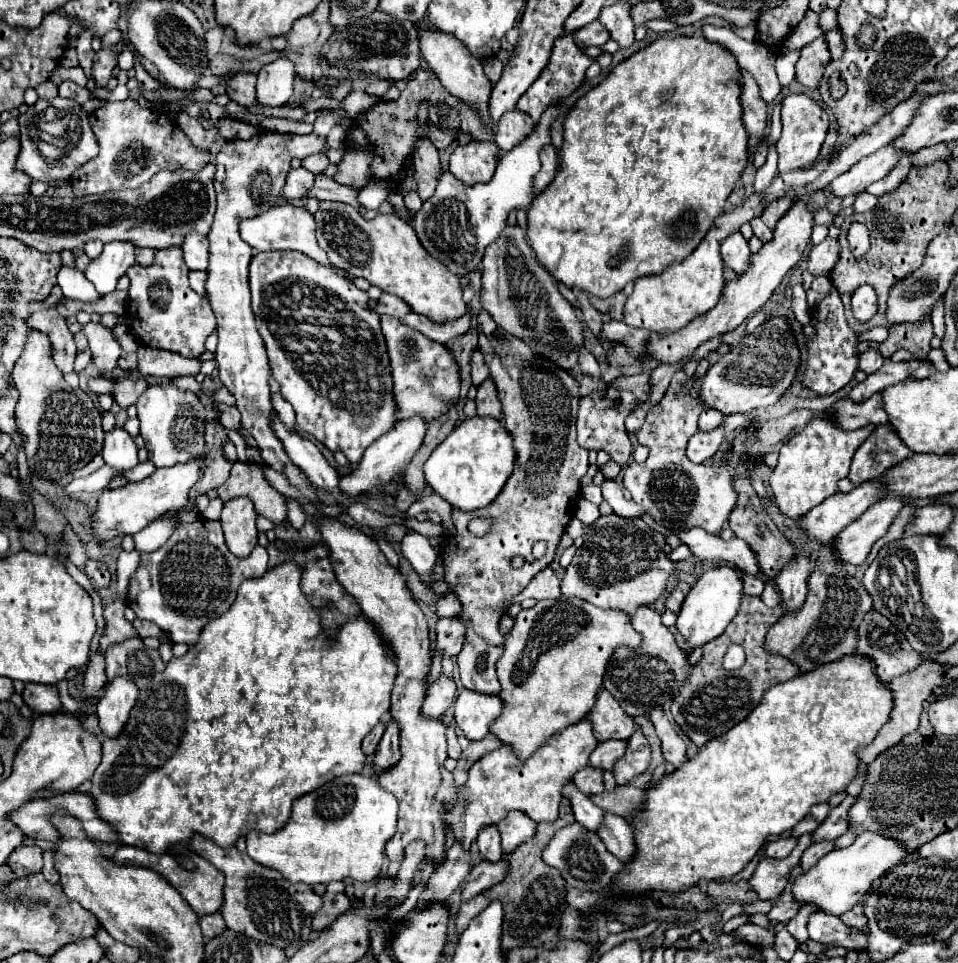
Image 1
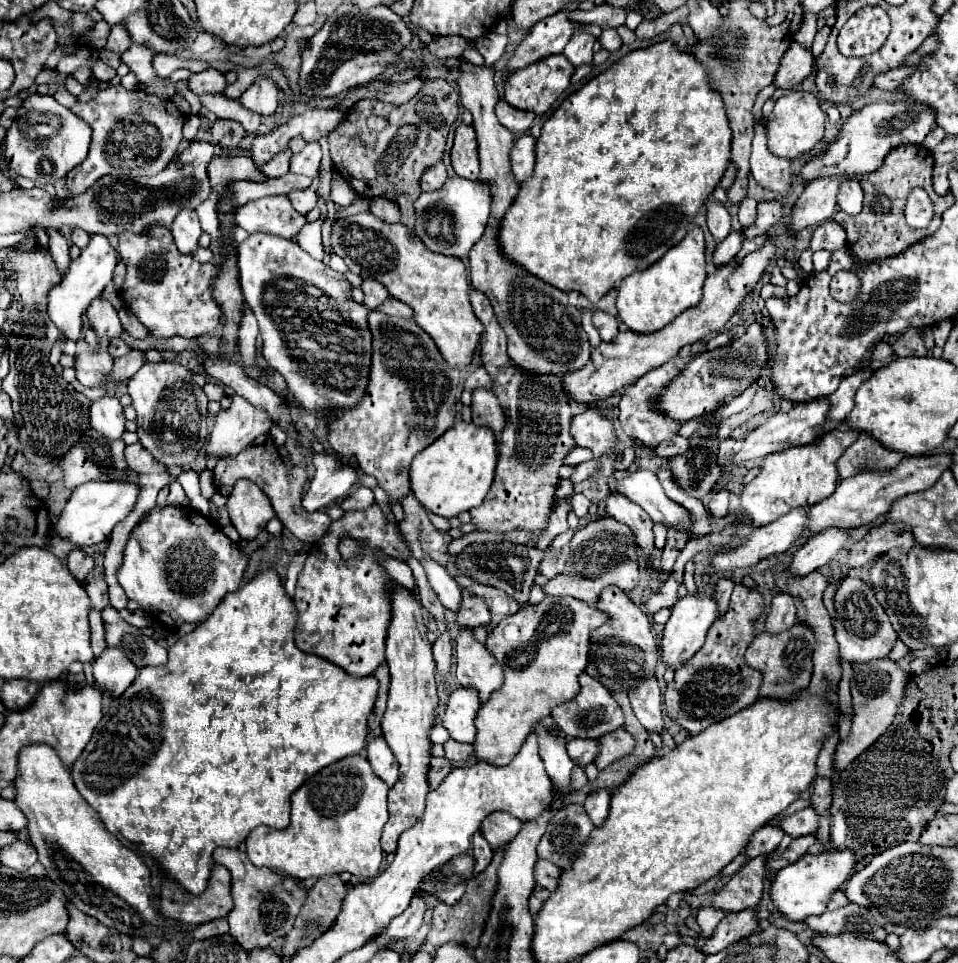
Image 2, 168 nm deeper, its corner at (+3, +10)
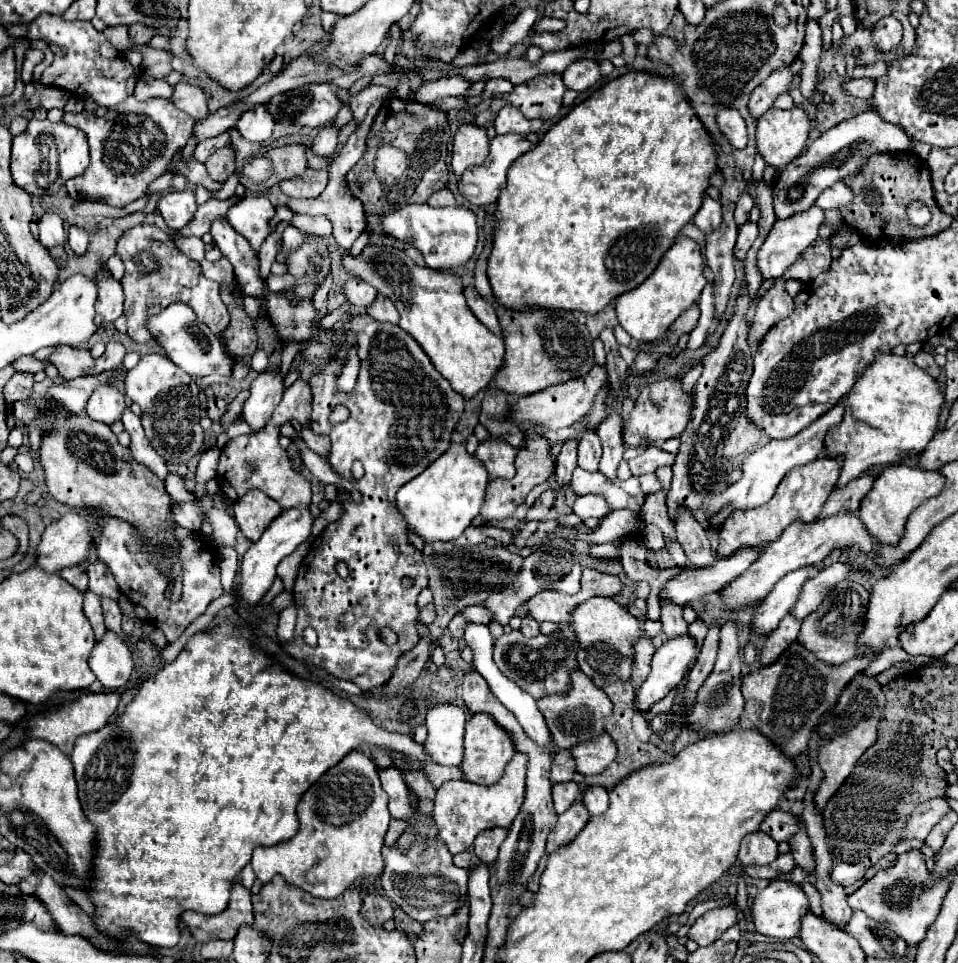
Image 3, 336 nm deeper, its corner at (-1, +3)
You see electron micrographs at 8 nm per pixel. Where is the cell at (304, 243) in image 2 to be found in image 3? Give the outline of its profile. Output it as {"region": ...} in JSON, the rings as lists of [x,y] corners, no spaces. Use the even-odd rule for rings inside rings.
{"region":[[[286,225],[282,237],[284,237],[284,241],[282,241],[282,249],[280,249],[278,257],[276,257],[280,263],[286,261],[286,255],[288,255],[292,249],[298,249],[298,247],[304,243],[306,233],[300,231],[300,229],[296,229],[296,227],[292,227],[292,225]]]}

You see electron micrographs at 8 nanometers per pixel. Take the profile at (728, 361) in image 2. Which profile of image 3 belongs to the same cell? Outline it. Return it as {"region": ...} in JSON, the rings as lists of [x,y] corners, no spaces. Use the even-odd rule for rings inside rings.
{"region":[[[666,377],[662,381],[646,385],[640,397],[636,399],[630,419],[624,421],[626,447],[646,447],[646,445],[656,445],[658,441],[666,441],[670,437],[680,437],[688,427],[688,423],[692,421],[692,401],[694,393],[684,391],[682,377]]]}

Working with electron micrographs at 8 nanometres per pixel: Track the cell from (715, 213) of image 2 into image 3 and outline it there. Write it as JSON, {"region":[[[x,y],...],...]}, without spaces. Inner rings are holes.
{"region":[[[706,197],[700,211],[694,215],[694,223],[708,235],[716,229],[720,229],[722,225],[722,209],[720,203],[714,201],[712,197]]]}

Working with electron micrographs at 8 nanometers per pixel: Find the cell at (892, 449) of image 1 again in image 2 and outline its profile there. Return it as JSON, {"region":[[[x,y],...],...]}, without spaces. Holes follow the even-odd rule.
{"region":[[[862,434],[836,462],[838,480],[856,476],[858,472],[888,472],[888,470],[894,470],[900,464],[902,458],[904,456],[900,456],[900,452],[886,450],[886,448],[880,446],[880,442]]]}

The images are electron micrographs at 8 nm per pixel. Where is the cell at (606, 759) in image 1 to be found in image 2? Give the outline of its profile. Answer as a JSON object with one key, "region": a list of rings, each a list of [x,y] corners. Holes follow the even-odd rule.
{"region":[[[572,738],[568,740],[568,756],[572,758],[574,764],[578,766],[586,766],[590,762],[594,762],[596,758],[596,740],[588,742],[588,740],[580,740],[580,738]]]}

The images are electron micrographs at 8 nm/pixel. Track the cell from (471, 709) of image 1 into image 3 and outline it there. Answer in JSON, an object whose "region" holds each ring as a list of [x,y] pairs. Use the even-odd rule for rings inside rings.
{"region":[[[440,705],[428,711],[428,741],[424,743],[424,747],[436,763],[460,765],[460,761],[464,759],[466,717],[466,709],[458,705]]]}

